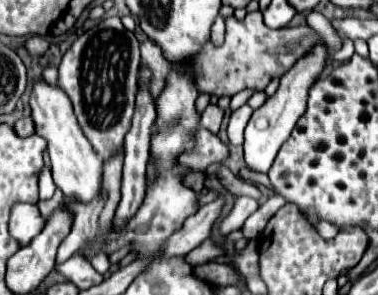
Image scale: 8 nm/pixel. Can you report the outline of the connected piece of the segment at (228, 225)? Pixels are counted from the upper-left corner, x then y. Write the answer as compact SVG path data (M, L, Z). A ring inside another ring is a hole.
M237 197L229 215L221 219L221 225L219 225L219 233L221 235L229 235L231 231L237 231L243 227L245 219L259 207L259 203L251 197Z

